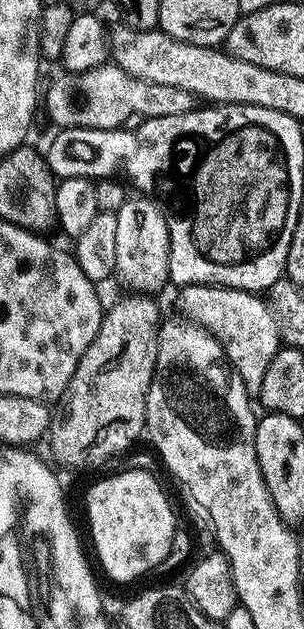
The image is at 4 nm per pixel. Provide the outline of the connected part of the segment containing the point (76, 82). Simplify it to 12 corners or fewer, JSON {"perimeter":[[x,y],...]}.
{"perimeter":[[106,63],[62,72],[43,109],[63,129],[198,108],[190,89]]}

